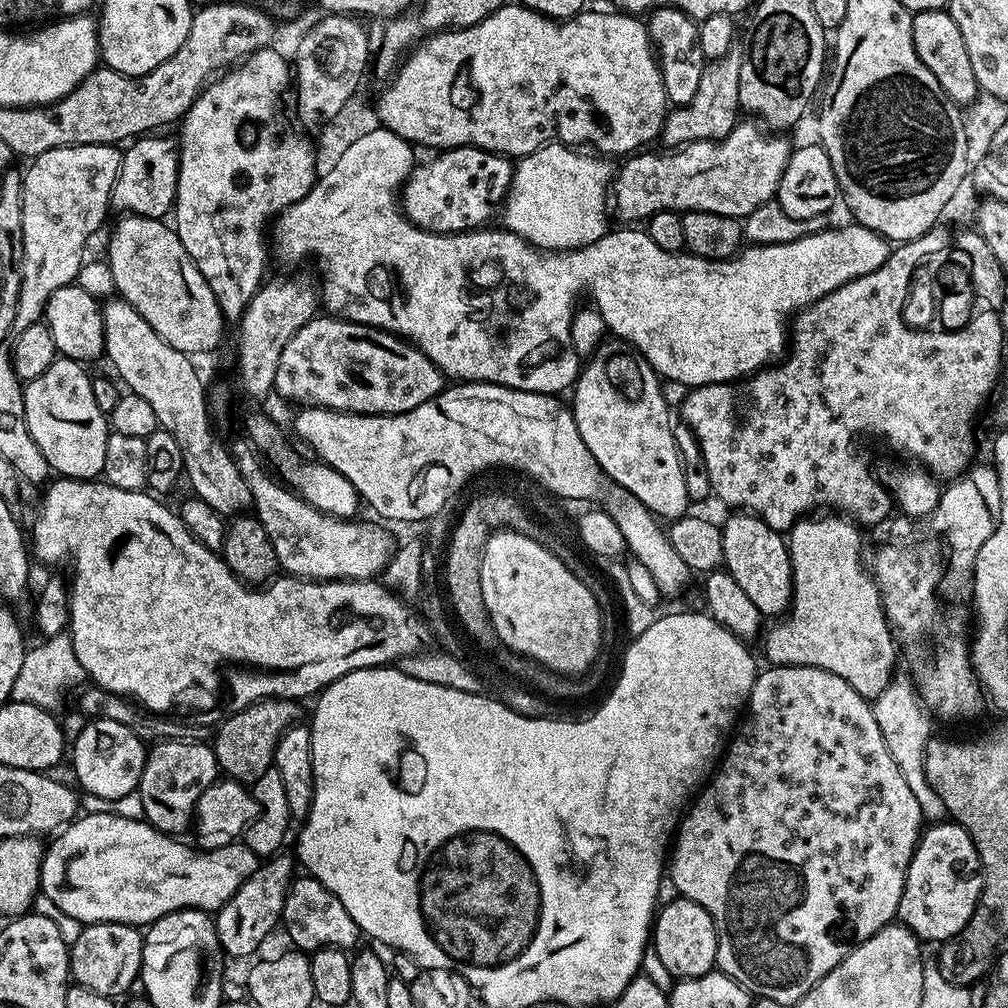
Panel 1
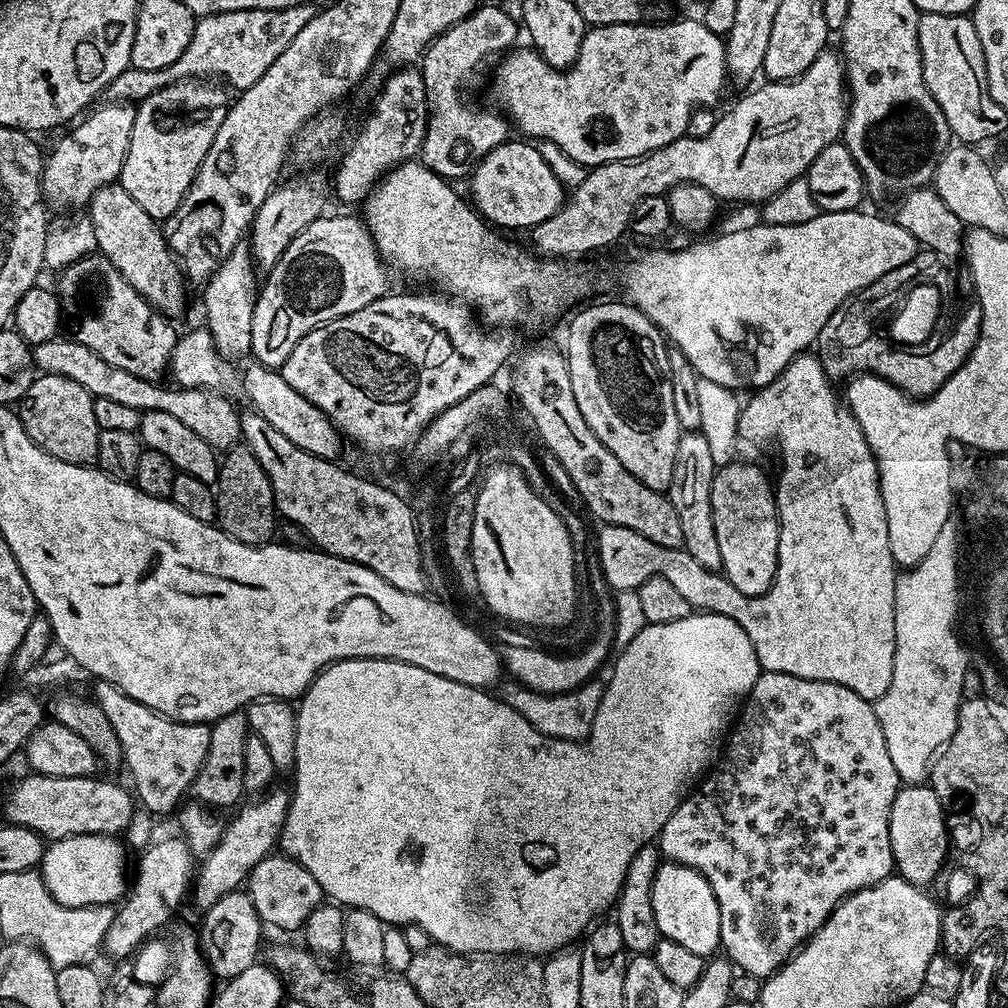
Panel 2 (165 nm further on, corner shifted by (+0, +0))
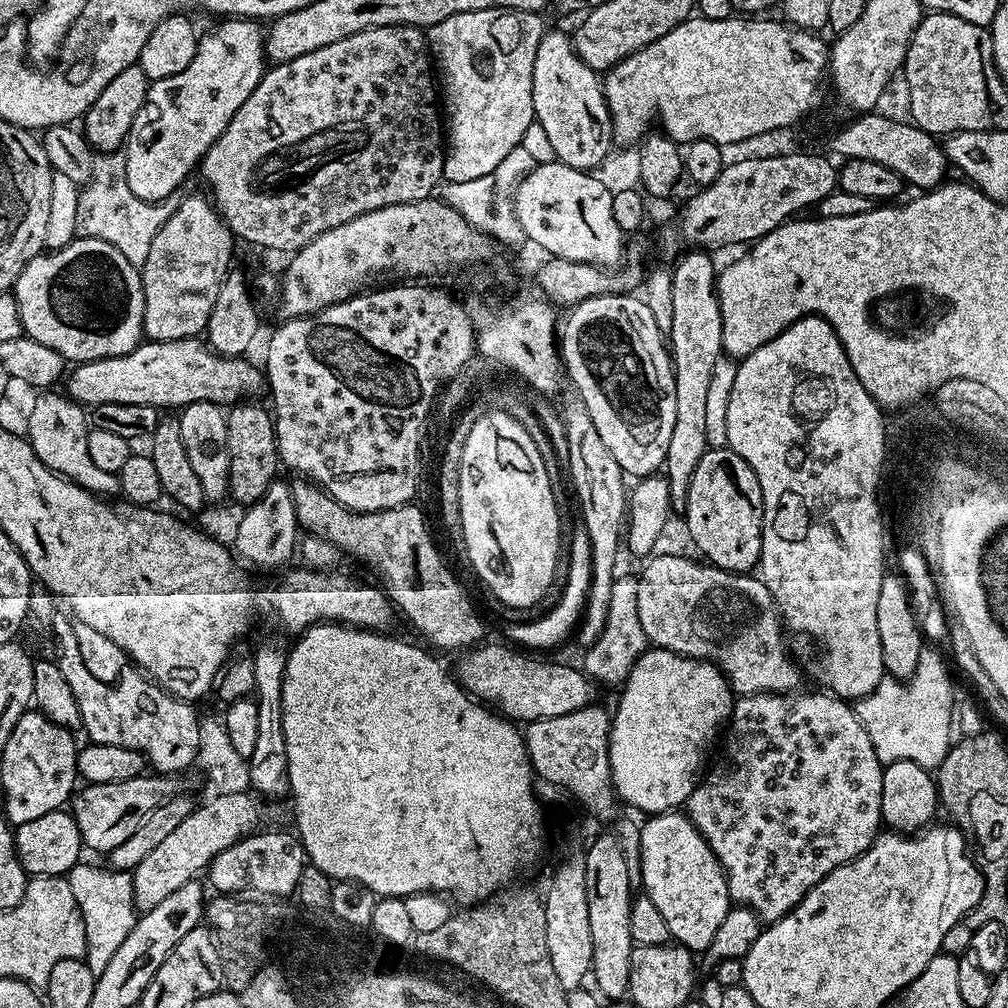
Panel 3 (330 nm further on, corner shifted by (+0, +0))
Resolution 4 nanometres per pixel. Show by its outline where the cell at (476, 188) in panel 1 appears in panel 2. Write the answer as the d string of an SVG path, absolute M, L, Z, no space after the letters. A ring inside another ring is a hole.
M509 138L494 150L490 150L472 169L471 180L471 203L485 221L497 229L524 228L524 230L531 230L534 226L538 226L538 222L546 222L546 218L554 215L563 206L566 199L565 185L561 184L554 174L554 170L550 170L550 166L546 166L546 158L542 158L539 147L524 138Z

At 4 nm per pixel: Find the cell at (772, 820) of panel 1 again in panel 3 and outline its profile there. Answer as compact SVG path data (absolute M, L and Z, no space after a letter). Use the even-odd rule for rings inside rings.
M819 691L812 692L809 696L783 692L759 692L753 696L739 697L733 703L732 715L726 725L726 735L722 740L724 753L721 754L720 761L716 765L713 763L707 769L706 775L692 791L686 805L688 819L700 831L702 838L706 838L710 850L714 850L718 862L724 868L724 876L728 880L729 901L735 902L742 908L751 908L752 913L764 922L781 920L791 908L797 908L807 892L818 882L822 882L822 878L826 878L830 870L838 870L838 866L850 862L855 856L861 856L882 832L880 811L882 810L884 765L878 760L874 743L870 740L863 722L856 716L853 705L827 691Z

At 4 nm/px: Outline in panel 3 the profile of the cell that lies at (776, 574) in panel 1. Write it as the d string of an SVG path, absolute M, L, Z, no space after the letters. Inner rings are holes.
M709 447L698 460L694 470L694 478L690 482L688 502L682 509L682 516L688 523L688 536L696 543L707 563L726 570L748 574L759 565L760 551L762 550L762 526L764 525L764 503L762 502L762 486L758 486L758 478L754 470L733 448Z

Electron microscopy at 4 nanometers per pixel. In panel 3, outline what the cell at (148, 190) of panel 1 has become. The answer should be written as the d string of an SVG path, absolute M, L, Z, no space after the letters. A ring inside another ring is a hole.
M228 18L217 26L213 32L208 32L199 37L196 53L190 62L190 66L186 66L186 70L182 70L182 74L174 74L170 78L162 78L161 80L151 81L148 85L148 93L146 94L146 102L142 102L142 110L138 110L138 114L134 114L134 122L130 126L130 134L122 149L122 158L126 162L126 182L130 182L130 190L134 190L134 194L144 200L160 201L167 196L179 193L181 191L180 183L187 178L188 175L197 171L198 165L204 156L210 150L210 146L218 137L224 133L226 126L234 118L234 114L238 114L238 110L242 106L242 102L246 102L246 98L250 98L250 94L258 86L258 82L264 77L266 71L266 57L264 55L264 37L265 29L259 28L257 21L252 18Z

